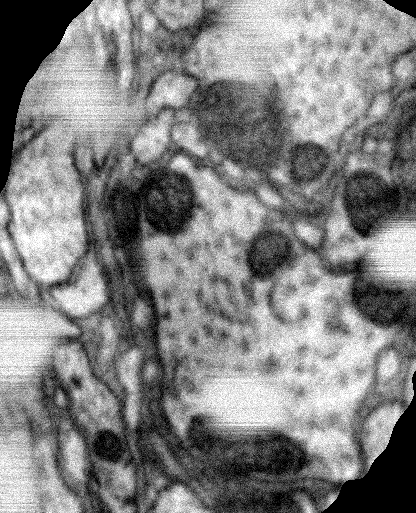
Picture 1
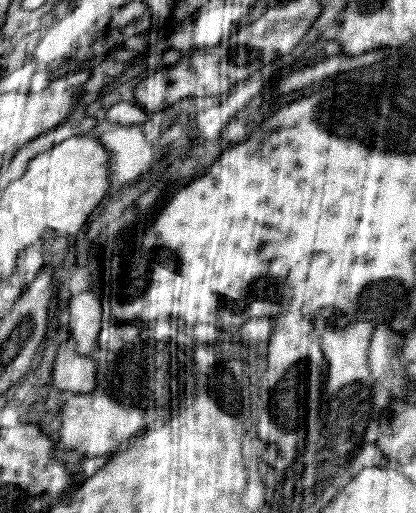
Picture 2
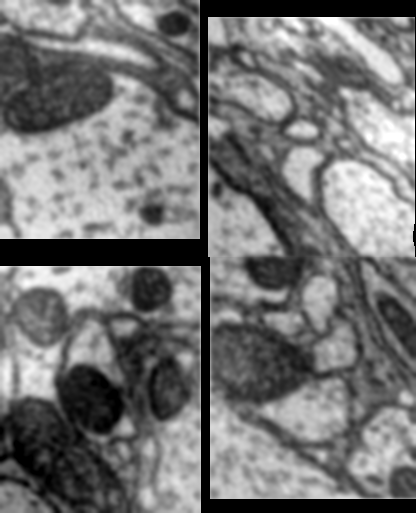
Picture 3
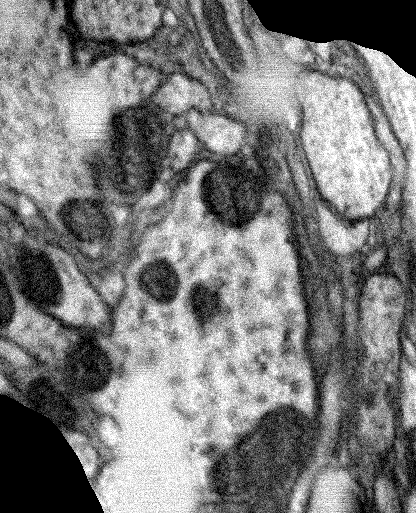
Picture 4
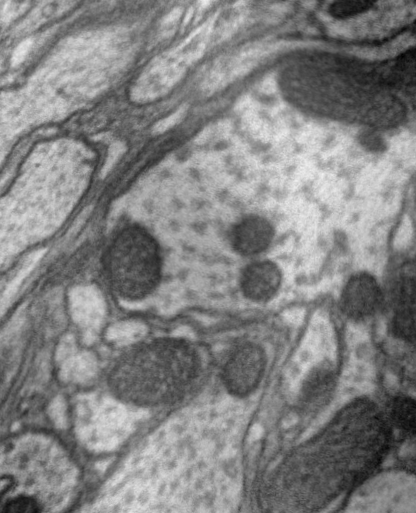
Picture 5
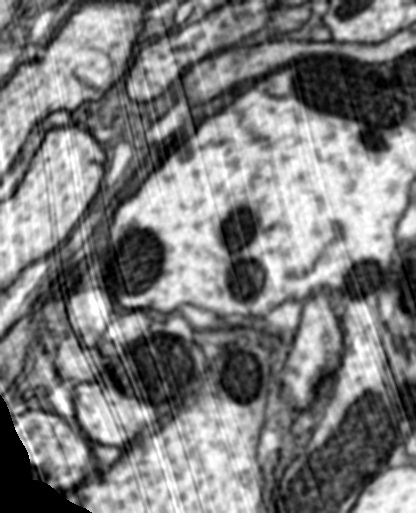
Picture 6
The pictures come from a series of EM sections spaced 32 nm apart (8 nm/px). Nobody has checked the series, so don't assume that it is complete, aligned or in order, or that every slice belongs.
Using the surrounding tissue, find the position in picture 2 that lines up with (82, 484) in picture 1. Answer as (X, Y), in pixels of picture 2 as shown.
(238, 10)

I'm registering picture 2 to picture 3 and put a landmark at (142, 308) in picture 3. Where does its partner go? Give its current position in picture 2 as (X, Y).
(240, 309)

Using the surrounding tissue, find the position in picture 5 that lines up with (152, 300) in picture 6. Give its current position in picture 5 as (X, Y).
(152, 306)

